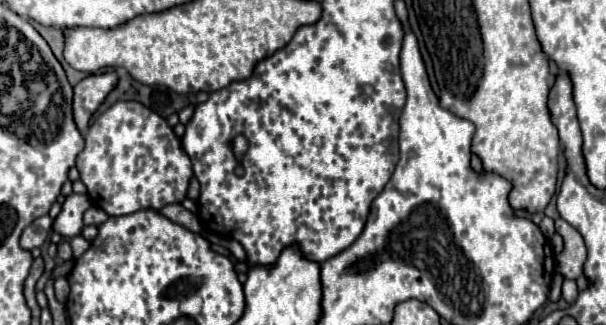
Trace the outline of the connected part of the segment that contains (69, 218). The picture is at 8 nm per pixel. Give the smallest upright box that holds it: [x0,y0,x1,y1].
[53,193,91,237]

